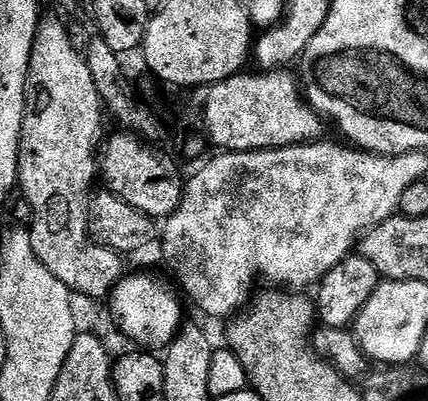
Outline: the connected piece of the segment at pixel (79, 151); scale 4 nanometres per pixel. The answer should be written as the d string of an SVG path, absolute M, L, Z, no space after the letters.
M44 17L40 21L33 52L29 56L29 72L25 88L25 116L21 128L19 145L19 181L18 189L23 189L35 219L29 223L33 250L41 264L68 286L72 292L83 293L95 299L106 299L124 277L124 259L116 251L108 250L92 240L87 228L87 207L93 197L91 181L97 178L97 151L101 146L99 133L103 130L105 107L93 84L93 72L89 72L86 57L75 47L71 34L63 22L55 18Z

